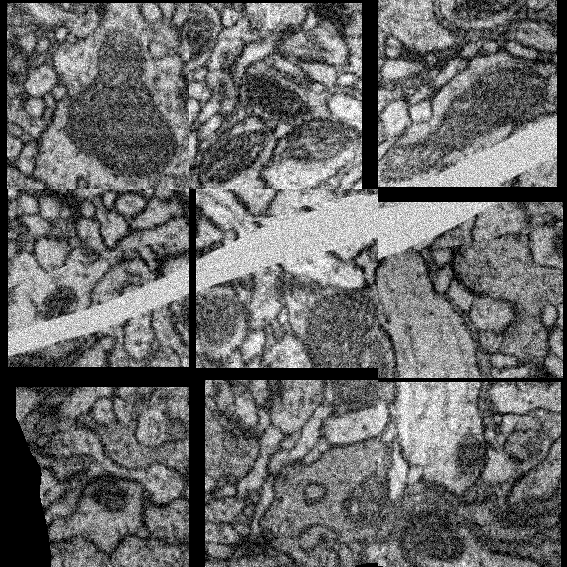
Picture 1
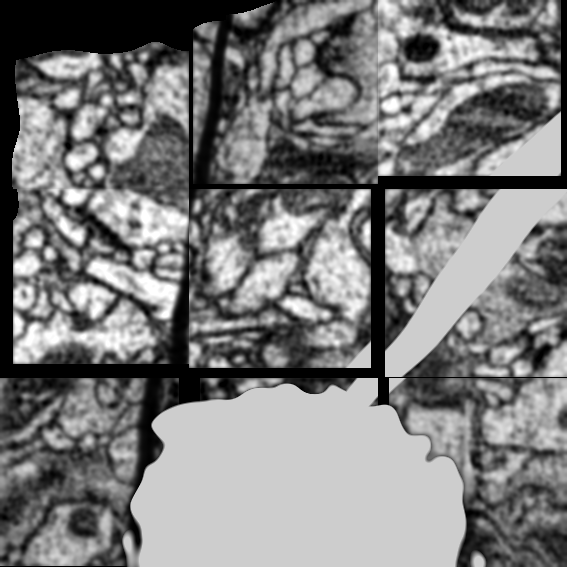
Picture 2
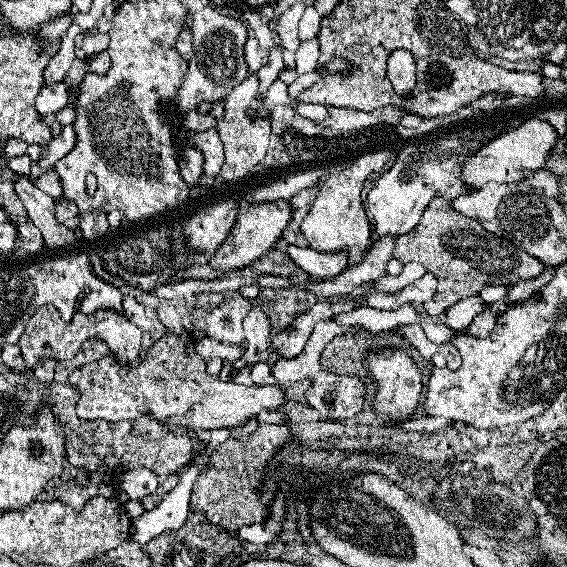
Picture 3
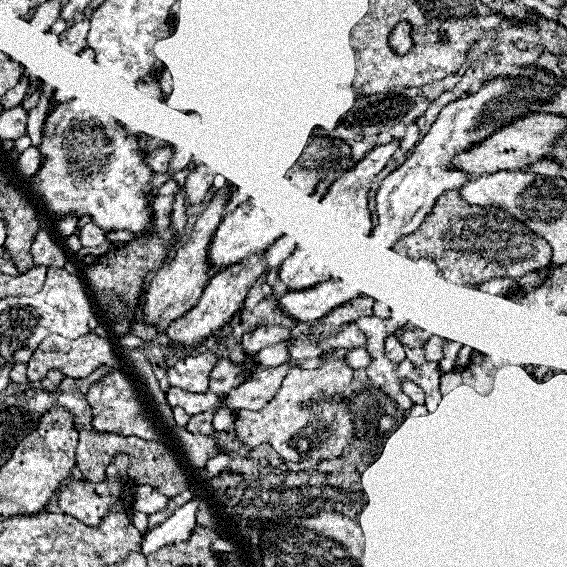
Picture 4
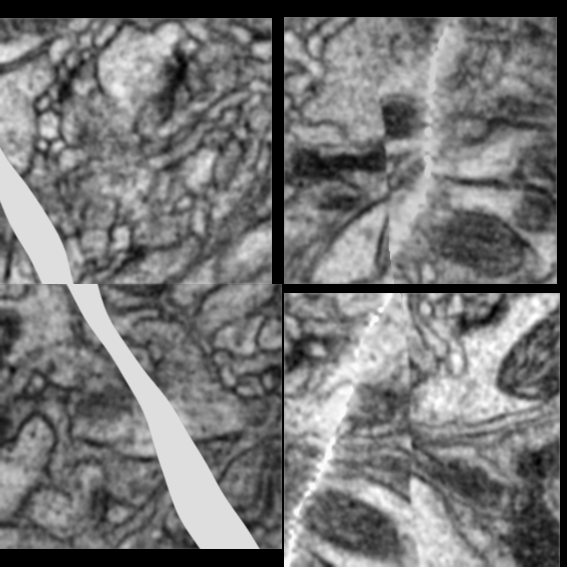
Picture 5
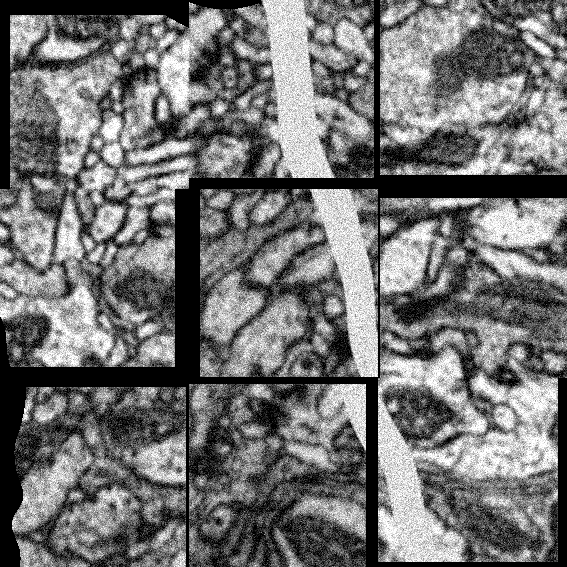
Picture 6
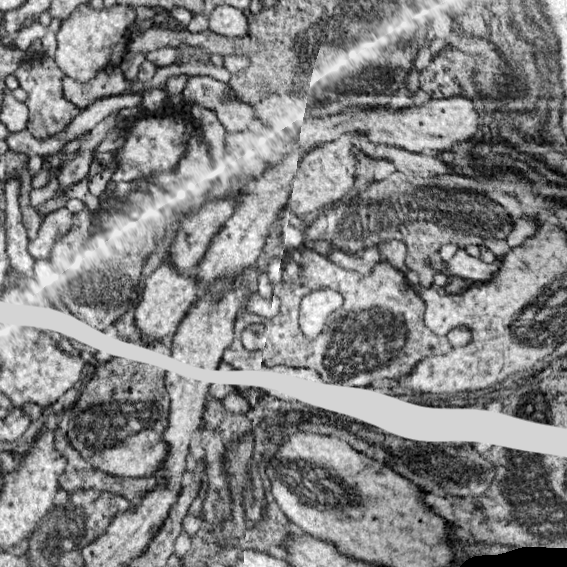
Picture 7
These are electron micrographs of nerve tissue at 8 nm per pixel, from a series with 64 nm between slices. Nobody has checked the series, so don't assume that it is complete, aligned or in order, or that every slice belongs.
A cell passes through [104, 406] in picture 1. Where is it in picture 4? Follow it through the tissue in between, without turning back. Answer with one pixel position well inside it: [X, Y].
[19, 374]

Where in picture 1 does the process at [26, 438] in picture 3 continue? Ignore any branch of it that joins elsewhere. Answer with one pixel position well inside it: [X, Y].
[108, 518]

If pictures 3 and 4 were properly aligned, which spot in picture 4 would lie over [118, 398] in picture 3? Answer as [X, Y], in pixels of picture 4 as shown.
[133, 413]

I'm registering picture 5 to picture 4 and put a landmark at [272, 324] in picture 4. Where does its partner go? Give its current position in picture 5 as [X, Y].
[310, 317]

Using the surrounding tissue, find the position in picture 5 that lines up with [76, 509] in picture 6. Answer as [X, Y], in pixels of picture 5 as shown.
[42, 489]

